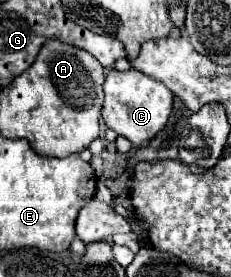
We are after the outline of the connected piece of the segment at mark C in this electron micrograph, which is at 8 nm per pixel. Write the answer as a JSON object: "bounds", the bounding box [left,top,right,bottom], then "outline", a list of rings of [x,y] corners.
{"bounds":[102,69,174,147],"outline":[[[116,69],[106,71],[102,119],[112,131],[126,137],[134,147],[140,147],[142,143],[150,141],[158,131],[166,127],[168,117],[172,113],[172,105],[174,105],[174,95],[164,83],[136,69],[122,71],[122,73]]]}

